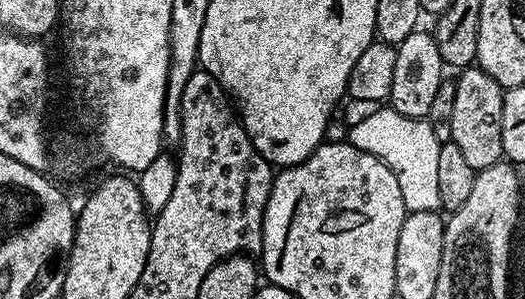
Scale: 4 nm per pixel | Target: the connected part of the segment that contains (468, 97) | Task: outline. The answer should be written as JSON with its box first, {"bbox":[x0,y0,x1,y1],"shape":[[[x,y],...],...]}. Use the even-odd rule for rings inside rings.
{"bbox":[450,66,504,173],"shape":[[[477,66],[463,68],[456,76],[456,103],[452,106],[452,134],[450,140],[460,146],[468,166],[474,168],[475,173],[483,172],[488,166],[499,163],[503,159],[502,139],[500,138],[500,117],[504,115],[504,89],[493,80],[490,75]]]}

